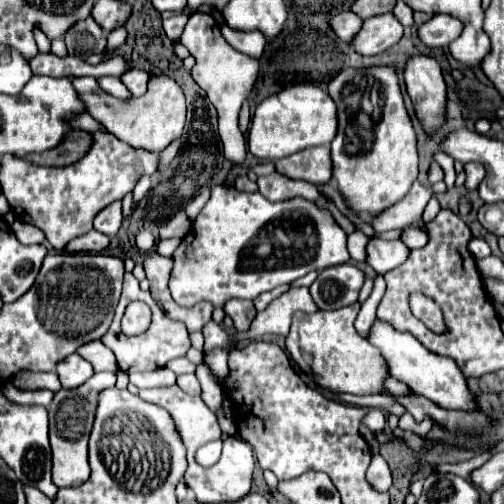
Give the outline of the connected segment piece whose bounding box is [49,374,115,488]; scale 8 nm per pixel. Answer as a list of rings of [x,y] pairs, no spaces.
[[[93,374],[83,386],[77,388],[61,388],[51,406],[49,406],[49,440],[51,440],[51,450],[53,450],[53,482],[57,488],[75,488],[87,482],[89,478],[89,464],[87,464],[87,440],[91,434],[91,426],[95,422],[95,410],[99,402],[99,392],[105,388],[115,386],[115,374]]]

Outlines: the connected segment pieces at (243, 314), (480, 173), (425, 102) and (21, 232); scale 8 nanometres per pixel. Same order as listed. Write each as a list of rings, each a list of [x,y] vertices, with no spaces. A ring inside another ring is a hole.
[[[229,300],[225,304],[225,314],[233,318],[237,332],[247,332],[255,318],[255,306],[251,300]]]
[[[467,162],[465,172],[467,172],[467,180],[465,180],[467,190],[475,190],[481,184],[481,180],[485,178],[485,168],[479,162]]]
[[[413,56],[407,60],[403,70],[407,94],[413,102],[413,108],[427,130],[439,126],[439,118],[445,110],[445,82],[437,60],[429,56]]]
[[[15,220],[15,222],[11,224],[11,230],[15,232],[15,236],[17,236],[23,244],[39,244],[39,242],[45,240],[45,236],[43,236],[43,232],[41,232],[39,228],[35,228],[35,226],[31,226],[31,224],[25,224],[25,222],[21,222],[21,220]]]

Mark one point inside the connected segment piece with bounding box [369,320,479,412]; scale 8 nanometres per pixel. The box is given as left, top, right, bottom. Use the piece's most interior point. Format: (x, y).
(437, 378)

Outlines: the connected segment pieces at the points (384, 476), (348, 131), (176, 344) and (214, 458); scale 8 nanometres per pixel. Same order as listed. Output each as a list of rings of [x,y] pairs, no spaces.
[[[377,446],[373,448],[371,466],[367,470],[367,482],[371,482],[371,486],[375,486],[375,490],[387,492],[391,488],[391,472],[389,472],[389,466]]]
[[[377,66],[367,70],[347,68],[329,82],[329,94],[337,104],[337,118],[339,118],[339,130],[335,140],[331,142],[333,180],[337,182],[337,190],[343,194],[347,206],[355,214],[377,216],[407,194],[411,184],[417,180],[417,172],[419,172],[415,132],[399,92],[399,78],[393,66]]]
[[[125,272],[123,292],[121,292],[119,306],[117,306],[117,310],[115,310],[113,324],[111,324],[111,328],[107,330],[107,334],[101,338],[103,344],[113,350],[113,354],[115,354],[115,358],[117,358],[117,364],[119,364],[119,370],[123,370],[123,372],[127,372],[127,374],[131,374],[131,372],[151,372],[151,370],[163,368],[163,366],[165,366],[169,360],[173,360],[173,358],[185,356],[185,352],[187,352],[189,346],[191,346],[191,344],[189,344],[189,336],[187,336],[187,328],[185,328],[181,322],[169,320],[157,304],[155,304],[155,320],[151,322],[151,326],[147,328],[147,332],[143,332],[141,336],[125,336],[125,334],[121,332],[121,316],[123,316],[125,306],[127,306],[131,300],[155,302],[149,292],[143,292],[143,290],[139,288],[137,278],[135,278],[131,272]]]
[[[222,433],[219,440],[209,442],[199,448],[195,456],[197,462],[205,467],[215,464],[221,456],[223,440],[225,440],[227,437],[227,434]]]

